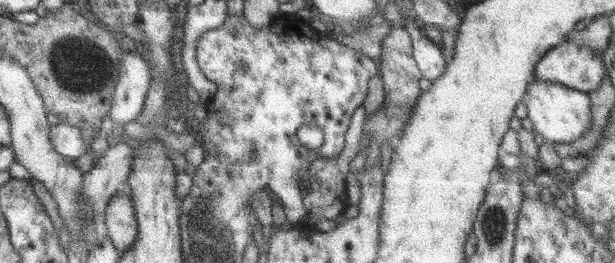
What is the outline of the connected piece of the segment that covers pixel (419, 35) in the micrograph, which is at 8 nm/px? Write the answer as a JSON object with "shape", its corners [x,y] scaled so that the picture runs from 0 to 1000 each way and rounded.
{"shape":[[[676,68],[663,72],[655,103],[670,144],[670,194],[676,243],[688,274],[693,312],[712,297],[724,270],[725,232],[715,198],[715,171],[702,163],[688,133],[683,84]]]}

